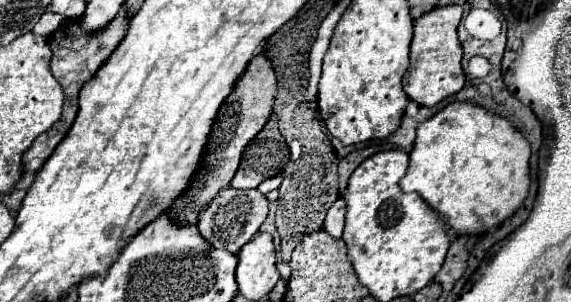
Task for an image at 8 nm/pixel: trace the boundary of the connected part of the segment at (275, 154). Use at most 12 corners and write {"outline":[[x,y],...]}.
{"outline":[[272,114],[246,146],[232,188],[284,174],[290,150]]}

